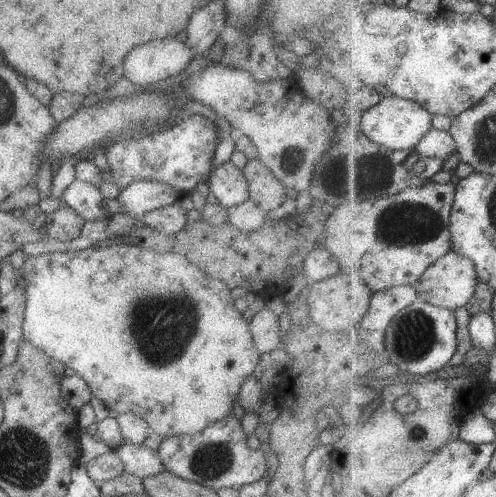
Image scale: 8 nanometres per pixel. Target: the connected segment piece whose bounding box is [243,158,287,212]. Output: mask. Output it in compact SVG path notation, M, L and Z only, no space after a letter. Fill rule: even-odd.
M259 158L249 159L243 173L249 182L250 200L266 212L278 208L287 199L283 184Z

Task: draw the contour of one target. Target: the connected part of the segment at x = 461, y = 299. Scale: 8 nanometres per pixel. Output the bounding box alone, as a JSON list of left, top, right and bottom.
[415,250,478,311]

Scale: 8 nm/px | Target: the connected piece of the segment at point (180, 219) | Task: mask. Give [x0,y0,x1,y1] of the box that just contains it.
[140,203,188,235]

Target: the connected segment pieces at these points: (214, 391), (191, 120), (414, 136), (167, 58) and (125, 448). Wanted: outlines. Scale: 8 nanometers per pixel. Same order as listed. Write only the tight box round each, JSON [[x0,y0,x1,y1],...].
[[16,241,261,438],[101,114,219,194],[361,92,434,151],[123,37,194,88],[116,442,165,478]]

